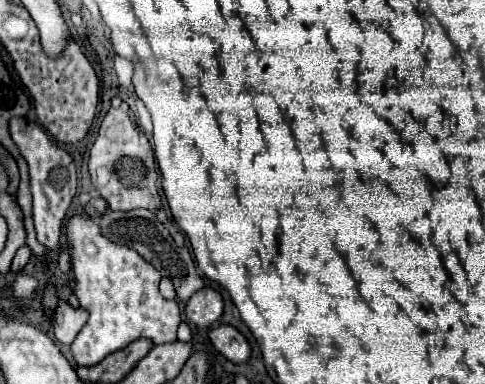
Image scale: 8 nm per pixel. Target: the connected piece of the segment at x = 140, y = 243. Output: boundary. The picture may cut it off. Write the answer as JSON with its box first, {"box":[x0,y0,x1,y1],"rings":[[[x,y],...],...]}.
{"box":[99,209,203,303],"rings":[[[107,209],[99,217],[99,227],[107,239],[135,249],[147,263],[151,263],[155,269],[159,269],[163,277],[171,279],[175,285],[179,301],[187,303],[193,293],[203,289],[203,279],[201,279],[201,275],[199,275],[191,255],[189,255],[189,249],[187,247],[179,249],[171,241],[171,235],[167,233],[167,229],[163,229],[163,225],[159,225],[157,217],[151,211],[147,211],[147,209],[133,209],[133,211],[111,211],[111,209]]]}

